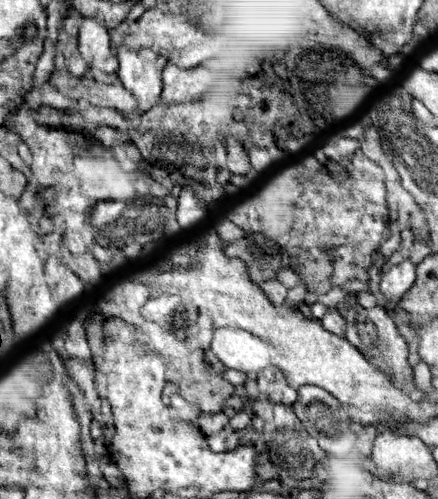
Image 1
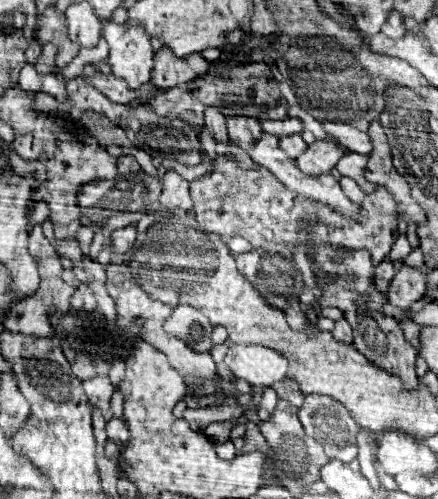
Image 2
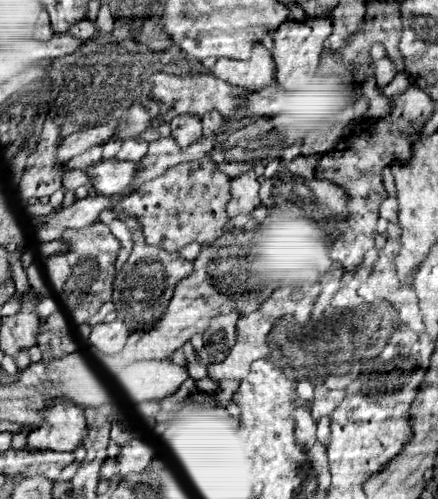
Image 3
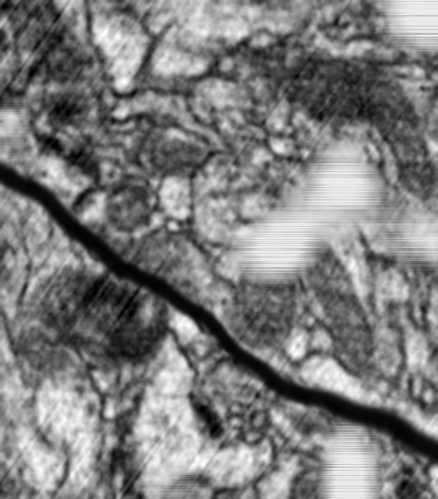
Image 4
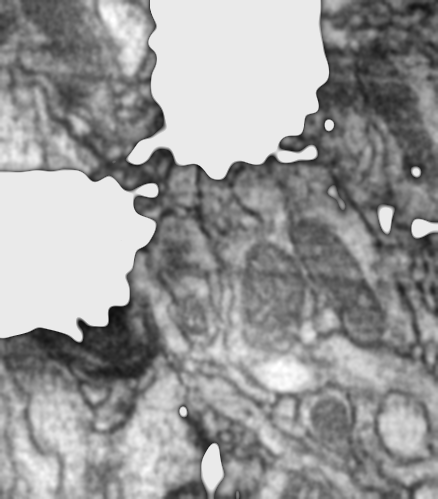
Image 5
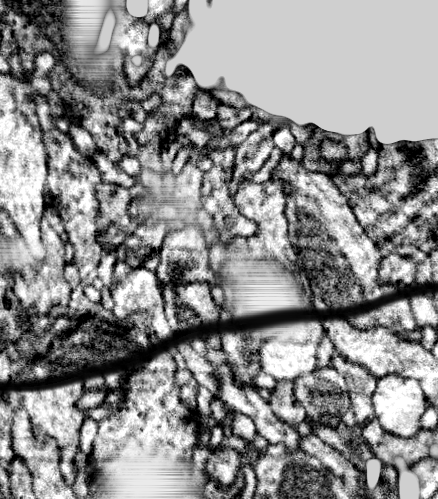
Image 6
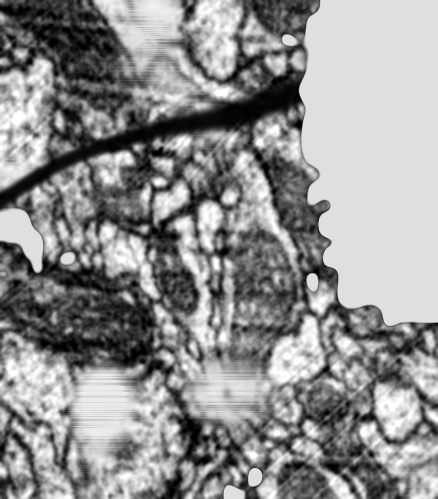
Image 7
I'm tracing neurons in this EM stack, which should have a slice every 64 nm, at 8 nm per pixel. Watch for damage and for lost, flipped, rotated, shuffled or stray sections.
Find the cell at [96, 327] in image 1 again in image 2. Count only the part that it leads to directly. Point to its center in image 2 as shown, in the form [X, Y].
[116, 374]

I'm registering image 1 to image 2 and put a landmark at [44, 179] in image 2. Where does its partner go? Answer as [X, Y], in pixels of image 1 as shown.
[59, 196]

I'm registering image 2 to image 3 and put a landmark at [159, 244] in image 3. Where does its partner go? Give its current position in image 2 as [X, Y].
[261, 234]

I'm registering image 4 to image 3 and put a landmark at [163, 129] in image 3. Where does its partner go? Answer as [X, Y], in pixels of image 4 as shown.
[255, 129]

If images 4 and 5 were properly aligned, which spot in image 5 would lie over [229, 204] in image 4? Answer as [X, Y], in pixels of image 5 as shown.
[235, 194]

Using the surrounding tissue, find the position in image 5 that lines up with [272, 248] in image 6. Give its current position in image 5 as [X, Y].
[270, 237]

